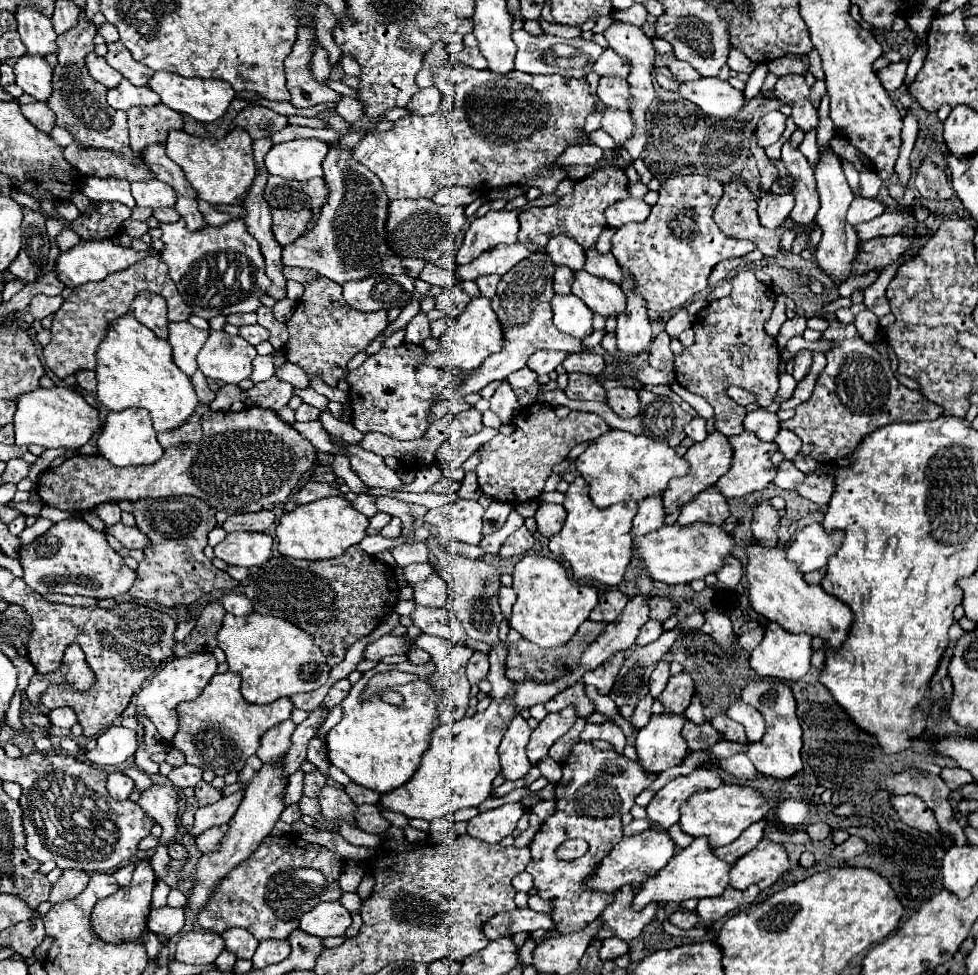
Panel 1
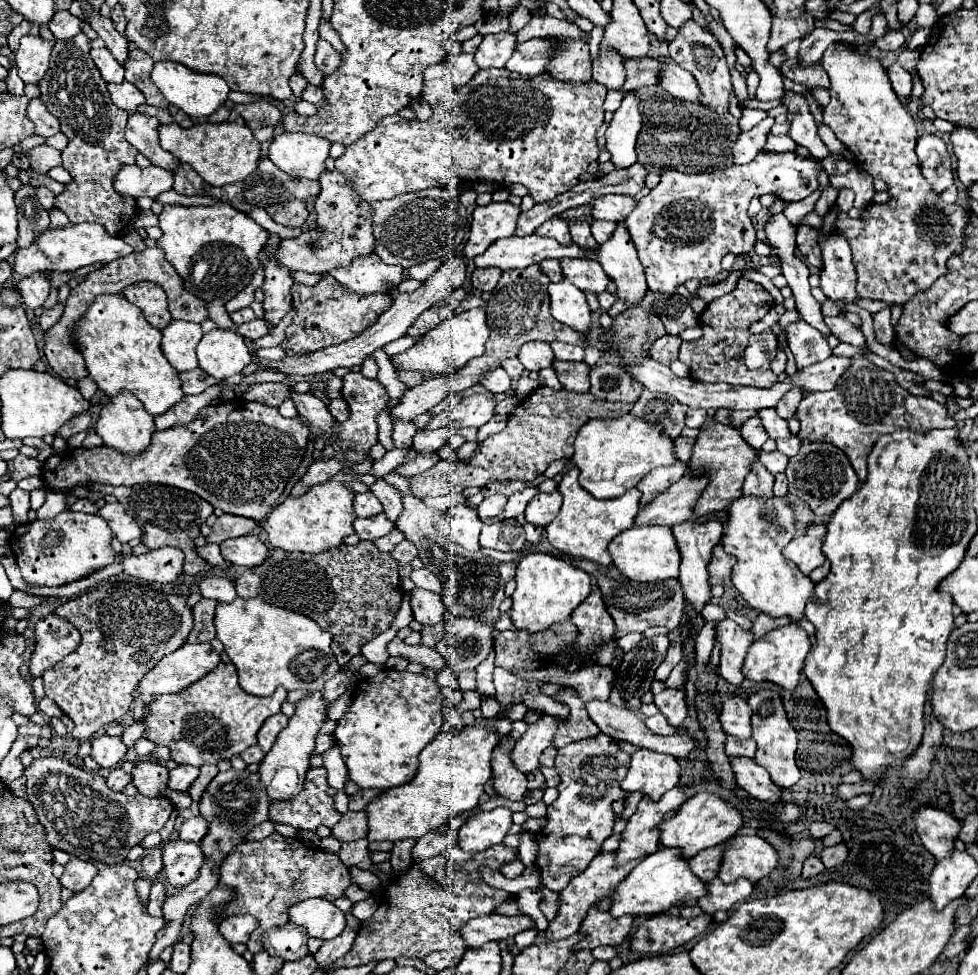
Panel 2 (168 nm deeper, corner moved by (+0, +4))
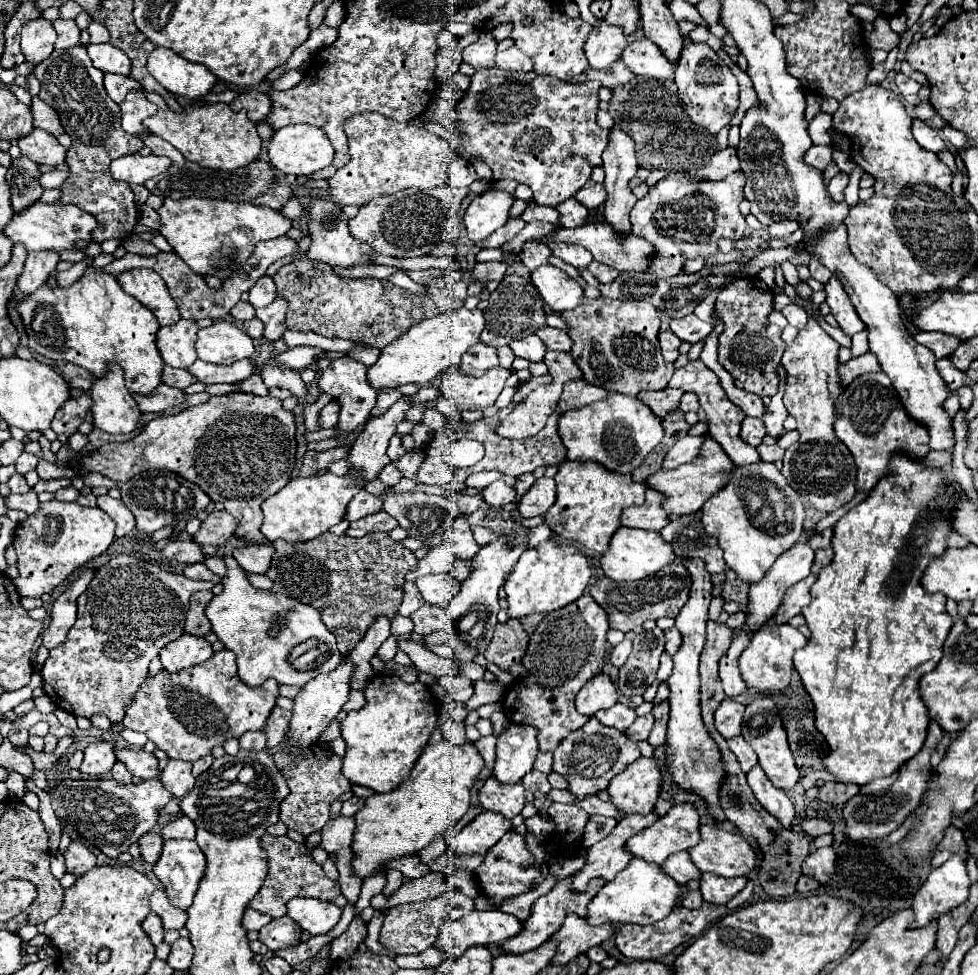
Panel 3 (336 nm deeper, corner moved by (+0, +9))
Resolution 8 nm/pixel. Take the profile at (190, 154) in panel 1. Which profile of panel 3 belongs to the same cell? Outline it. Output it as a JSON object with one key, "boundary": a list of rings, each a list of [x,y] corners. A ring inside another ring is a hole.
{"boundary":[[[225,103],[208,104],[208,106],[192,106],[182,110],[180,114],[172,110],[158,110],[158,114],[146,118],[144,126],[178,148],[186,160],[196,162],[210,170],[236,170],[254,162],[262,148],[262,138],[256,132],[256,124],[248,120],[246,110],[234,112]]]}

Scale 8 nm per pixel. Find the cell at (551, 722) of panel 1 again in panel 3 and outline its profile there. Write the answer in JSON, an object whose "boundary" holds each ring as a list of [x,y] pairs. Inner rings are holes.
{"boundary":[[[512,724],[498,738],[496,764],[492,776],[502,784],[520,782],[526,772],[532,770],[538,754],[538,730],[534,726]]]}

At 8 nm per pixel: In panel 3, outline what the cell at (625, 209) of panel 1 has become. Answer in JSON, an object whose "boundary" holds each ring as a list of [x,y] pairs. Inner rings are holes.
{"boundary":[[[588,180],[586,186],[582,186],[582,190],[578,190],[578,194],[574,194],[574,198],[580,204],[584,204],[588,210],[598,210],[606,202],[604,184],[596,184],[596,182]]]}

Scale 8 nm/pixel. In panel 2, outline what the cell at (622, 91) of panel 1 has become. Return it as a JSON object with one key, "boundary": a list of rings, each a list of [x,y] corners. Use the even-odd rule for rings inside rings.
{"boundary":[[[600,47],[598,57],[592,61],[592,79],[602,83],[606,89],[616,89],[624,85],[624,59],[612,47]]]}

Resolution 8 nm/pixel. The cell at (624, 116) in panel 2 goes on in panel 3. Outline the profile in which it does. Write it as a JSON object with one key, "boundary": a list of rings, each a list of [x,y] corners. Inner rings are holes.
{"boundary":[[[612,126],[610,134],[608,134],[608,146],[602,154],[602,166],[606,172],[606,180],[604,180],[604,188],[608,192],[608,200],[604,204],[604,214],[606,214],[606,224],[610,224],[610,228],[620,236],[626,238],[628,234],[632,234],[632,224],[630,224],[630,210],[634,206],[634,202],[638,200],[632,190],[628,188],[630,178],[636,174],[638,164],[636,164],[636,154],[634,154],[634,140],[622,130],[622,126]]]}

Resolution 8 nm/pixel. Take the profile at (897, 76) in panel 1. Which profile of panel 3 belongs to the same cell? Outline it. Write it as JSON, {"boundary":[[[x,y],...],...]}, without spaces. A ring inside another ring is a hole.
{"boundary":[[[896,72],[896,76],[894,76],[894,82],[896,82],[896,86],[900,88],[902,96],[910,96],[910,94],[916,94],[916,92],[920,90],[920,84],[918,84],[916,80],[912,80],[912,78],[904,76],[902,72]]]}

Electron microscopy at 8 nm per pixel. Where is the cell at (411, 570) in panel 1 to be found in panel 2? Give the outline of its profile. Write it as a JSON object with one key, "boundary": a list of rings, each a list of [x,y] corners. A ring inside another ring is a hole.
{"boundary":[[[422,567],[422,569],[414,569],[414,571],[410,573],[410,579],[412,579],[414,585],[420,587],[420,589],[428,589],[428,591],[432,591],[432,593],[444,595],[444,587],[442,587],[440,579],[438,579],[432,571],[428,571],[426,567]]]}

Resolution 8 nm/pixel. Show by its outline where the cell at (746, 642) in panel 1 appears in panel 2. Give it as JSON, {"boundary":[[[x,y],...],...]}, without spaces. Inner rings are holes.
{"boundary":[[[758,615],[756,621],[754,621],[754,627],[752,627],[752,633],[756,639],[760,639],[762,635],[766,635],[768,631],[772,629],[778,629],[778,627],[784,627],[784,625],[790,625],[792,619],[774,619],[772,615]]]}

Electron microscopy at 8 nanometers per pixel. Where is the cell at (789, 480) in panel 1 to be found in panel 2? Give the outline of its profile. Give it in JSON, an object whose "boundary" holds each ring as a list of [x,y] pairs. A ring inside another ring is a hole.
{"boundary":[[[758,451],[758,461],[760,461],[760,463],[762,463],[762,465],[772,473],[772,475],[784,471],[786,465],[788,465],[788,457],[782,455],[780,451],[772,451],[772,453]]]}

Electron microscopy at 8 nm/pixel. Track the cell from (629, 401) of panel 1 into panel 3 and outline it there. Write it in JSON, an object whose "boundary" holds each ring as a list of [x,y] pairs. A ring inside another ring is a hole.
{"boundary":[[[600,296],[598,300],[584,298],[578,310],[568,310],[566,314],[562,314],[562,318],[568,322],[570,338],[574,340],[570,354],[580,366],[584,380],[590,382],[592,386],[602,386],[610,392],[628,394],[628,396],[636,396],[642,390],[660,390],[662,388],[662,366],[664,366],[664,388],[668,386],[674,374],[674,364],[664,362],[662,358],[662,352],[658,346],[660,318],[656,316],[656,308],[650,306],[648,302],[628,302],[628,300],[622,302],[622,300],[608,300],[604,296]]]}

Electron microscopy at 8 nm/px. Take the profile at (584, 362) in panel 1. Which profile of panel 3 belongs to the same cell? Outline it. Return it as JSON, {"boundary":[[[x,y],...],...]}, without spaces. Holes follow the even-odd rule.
{"boundary":[[[542,328],[536,332],[538,338],[546,344],[548,350],[562,350],[562,352],[570,352],[572,350],[572,338],[558,328]]]}

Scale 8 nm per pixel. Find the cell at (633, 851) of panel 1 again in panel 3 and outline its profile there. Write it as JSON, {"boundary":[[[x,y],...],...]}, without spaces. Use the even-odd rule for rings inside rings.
{"boundary":[[[568,876],[568,878],[560,880],[560,882],[556,882],[556,886],[554,886],[546,896],[542,896],[542,898],[538,898],[538,900],[534,902],[534,906],[532,906],[532,916],[526,920],[526,924],[524,924],[524,928],[522,928],[522,934],[518,934],[518,936],[514,936],[514,938],[502,942],[502,950],[506,950],[506,952],[518,952],[518,954],[528,952],[528,950],[534,950],[536,946],[540,946],[542,942],[546,942],[546,940],[552,938],[552,934],[562,926],[564,918],[566,918],[570,912],[576,912],[578,916],[586,916],[586,914],[588,914],[588,908],[586,908],[586,906],[588,906],[588,902],[590,902],[590,898],[594,898],[594,894],[604,886],[606,880],[602,880],[602,878],[592,878],[590,884],[588,884],[588,888],[586,888],[584,892],[572,890],[572,882],[570,882],[570,880],[572,880],[572,876]]]}

